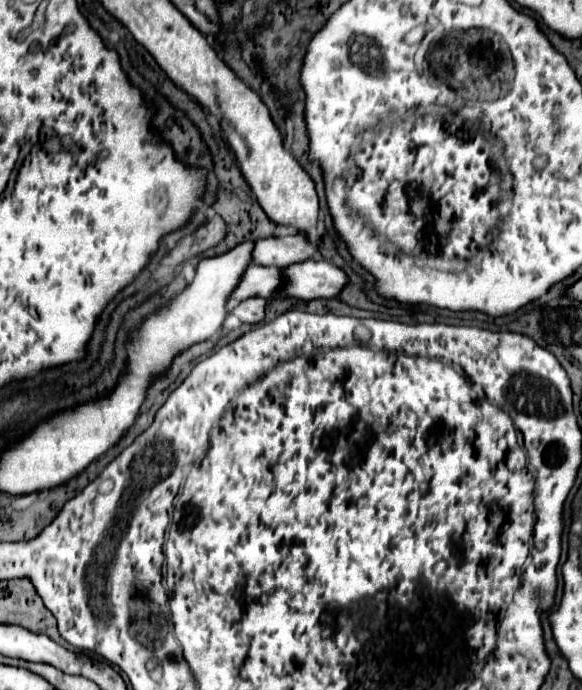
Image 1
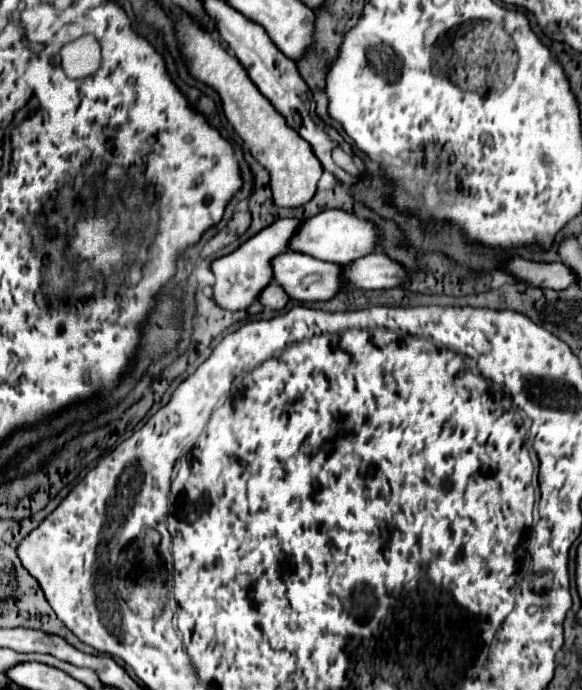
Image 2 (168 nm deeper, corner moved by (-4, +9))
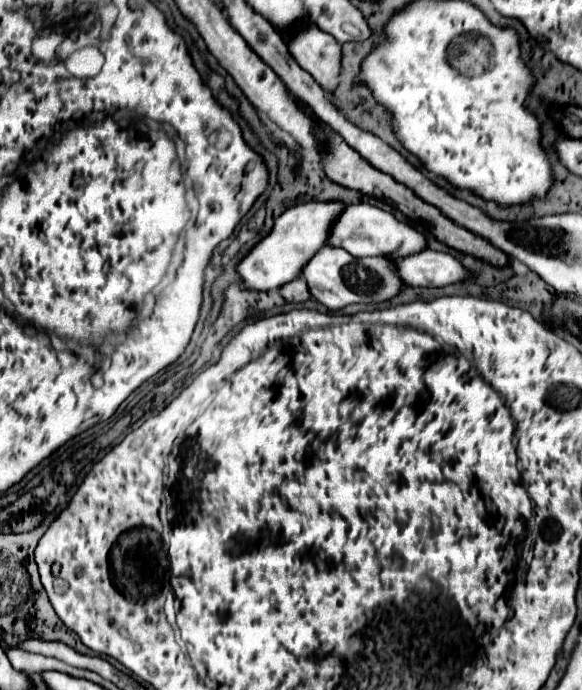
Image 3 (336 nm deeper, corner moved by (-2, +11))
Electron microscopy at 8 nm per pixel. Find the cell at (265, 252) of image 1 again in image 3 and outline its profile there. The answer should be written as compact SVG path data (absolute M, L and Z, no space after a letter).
M358 203L346 205L344 211L334 219L326 245L340 247L354 257L406 257L408 253L418 253L418 249L426 249L426 237L418 233L412 225L398 221L392 213L368 203Z

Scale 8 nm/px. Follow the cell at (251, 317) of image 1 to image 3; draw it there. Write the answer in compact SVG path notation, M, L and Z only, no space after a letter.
M294 279L294 281L288 281L286 285L282 285L278 289L278 293L284 297L284 301L288 303L302 303L302 301L308 301L310 299L310 293L304 285L304 279Z

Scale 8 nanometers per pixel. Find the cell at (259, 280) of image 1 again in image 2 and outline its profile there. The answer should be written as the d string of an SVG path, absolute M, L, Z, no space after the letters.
M286 251L284 255L278 255L274 259L272 267L274 267L274 281L278 281L286 289L286 293L298 301L330 301L332 297L336 297L340 291L346 289L346 283L342 281L342 265L326 263L314 259L312 255Z

